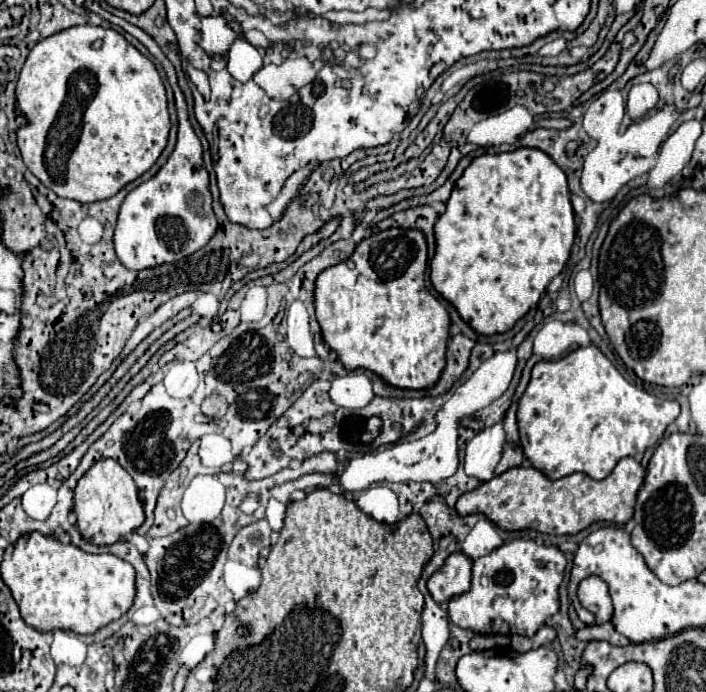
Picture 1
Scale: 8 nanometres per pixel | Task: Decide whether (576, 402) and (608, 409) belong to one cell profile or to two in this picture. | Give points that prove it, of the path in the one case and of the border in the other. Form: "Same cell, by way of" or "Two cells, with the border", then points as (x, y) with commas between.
Same cell, by way of (586, 411)

